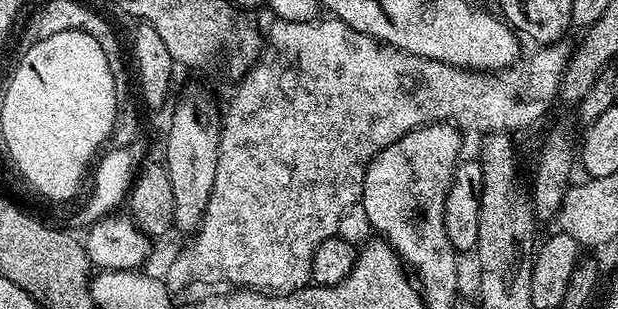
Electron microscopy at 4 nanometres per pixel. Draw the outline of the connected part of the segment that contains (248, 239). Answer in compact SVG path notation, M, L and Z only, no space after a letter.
M317 19L310 23L286 23L273 20L272 26L266 29L266 44L263 46L259 61L251 70L244 74L236 94L232 97L228 109L223 110L222 124L220 127L220 154L218 155L218 171L214 171L214 191L210 191L210 203L206 203L204 218L198 232L191 238L192 246L184 249L172 261L168 269L166 281L169 286L188 285L191 281L205 281L208 285L216 285L225 281L225 286L239 287L241 289L259 289L273 293L293 293L295 289L303 289L312 281L312 260L314 251L326 243L326 239L337 236L338 223L350 207L360 204L360 196L364 190L364 176L377 155L390 143L402 139L411 129L420 129L423 125L430 125L433 121L447 121L457 129L468 133L507 133L512 129L524 129L535 121L540 121L548 113L552 100L557 100L560 91L560 80L568 66L570 49L564 43L553 43L537 48L537 53L527 61L521 60L519 64L512 65L509 69L501 69L495 73L477 73L467 69L458 69L434 59L426 59L418 55L410 55L406 51L396 49L393 45L381 45L370 35L362 35L362 31L354 31L345 21L335 19Z

